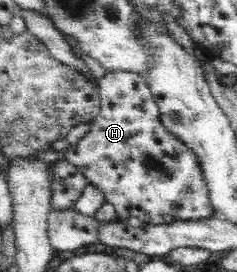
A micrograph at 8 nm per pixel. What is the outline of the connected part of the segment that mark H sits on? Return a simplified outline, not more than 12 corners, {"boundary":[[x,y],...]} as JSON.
{"boundary":[[106,69],[66,150],[117,218],[216,216],[145,76]]}

